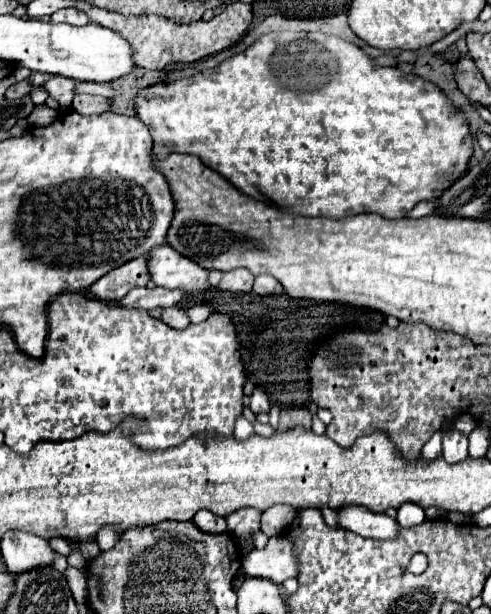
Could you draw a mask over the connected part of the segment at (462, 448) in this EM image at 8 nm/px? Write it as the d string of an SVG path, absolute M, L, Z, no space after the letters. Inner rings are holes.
M455 428L443 432L443 460L457 464L467 458L467 436L461 436Z

